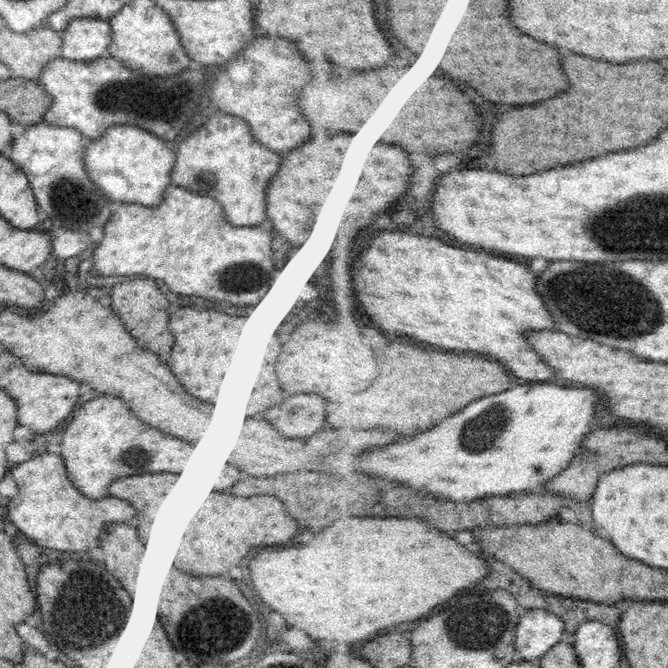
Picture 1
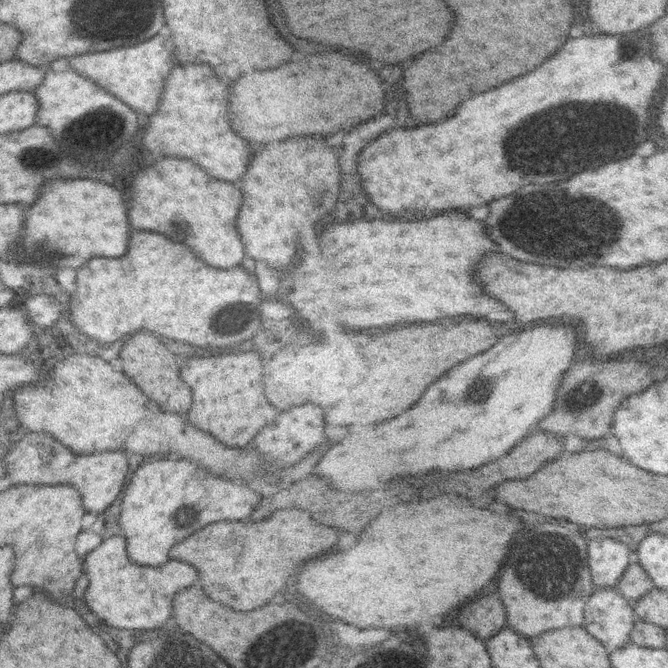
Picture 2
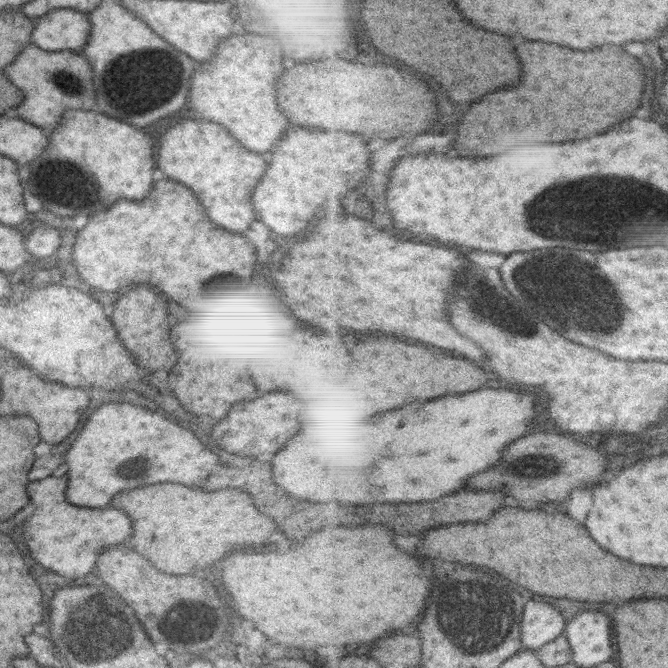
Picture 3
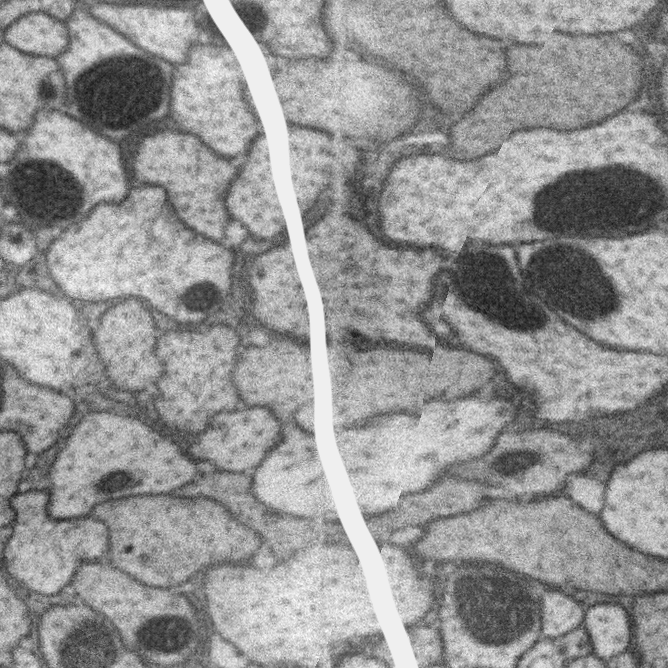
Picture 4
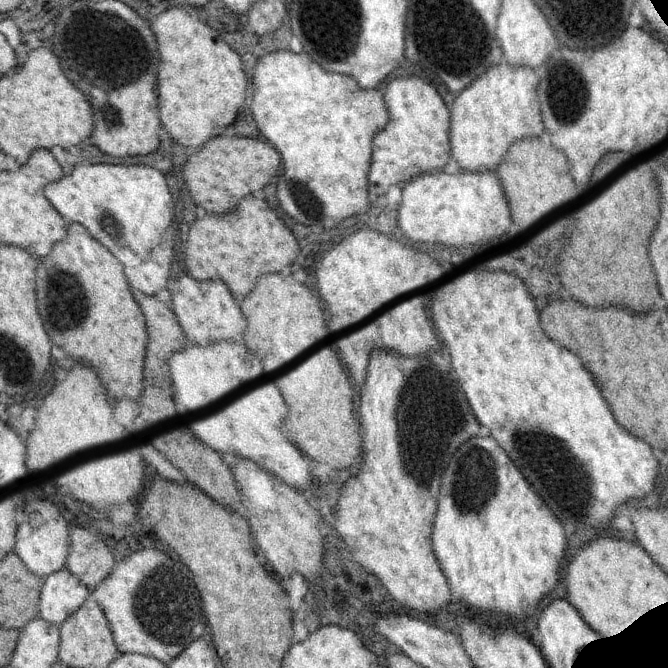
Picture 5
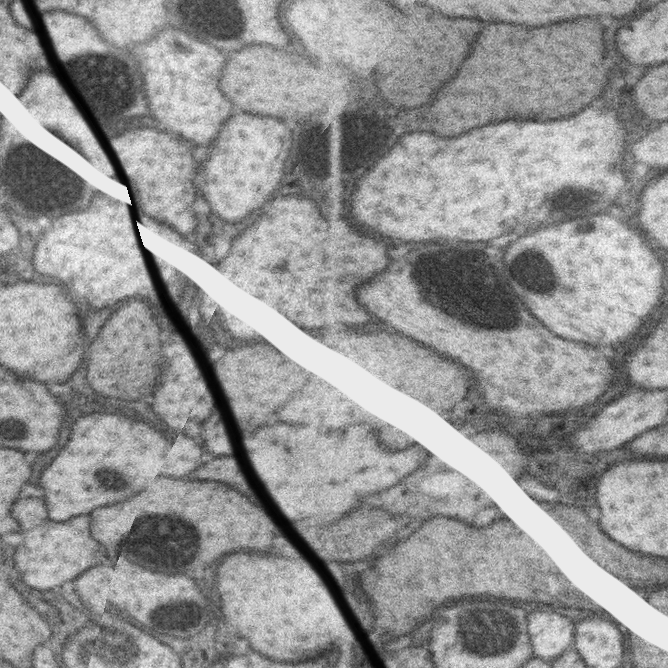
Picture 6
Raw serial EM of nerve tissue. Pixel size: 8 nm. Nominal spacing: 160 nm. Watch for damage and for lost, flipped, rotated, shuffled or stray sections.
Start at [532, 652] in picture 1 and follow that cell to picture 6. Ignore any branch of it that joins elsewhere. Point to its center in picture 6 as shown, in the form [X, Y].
[553, 636]

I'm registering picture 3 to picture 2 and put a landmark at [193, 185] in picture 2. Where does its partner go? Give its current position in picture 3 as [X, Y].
[237, 150]

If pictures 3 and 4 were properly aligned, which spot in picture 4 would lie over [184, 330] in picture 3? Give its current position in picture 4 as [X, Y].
[176, 339]

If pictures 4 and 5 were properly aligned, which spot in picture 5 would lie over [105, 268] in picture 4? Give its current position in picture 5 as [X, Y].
[296, 120]

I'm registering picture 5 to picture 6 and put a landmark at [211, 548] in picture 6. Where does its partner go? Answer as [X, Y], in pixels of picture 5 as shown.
[79, 346]

